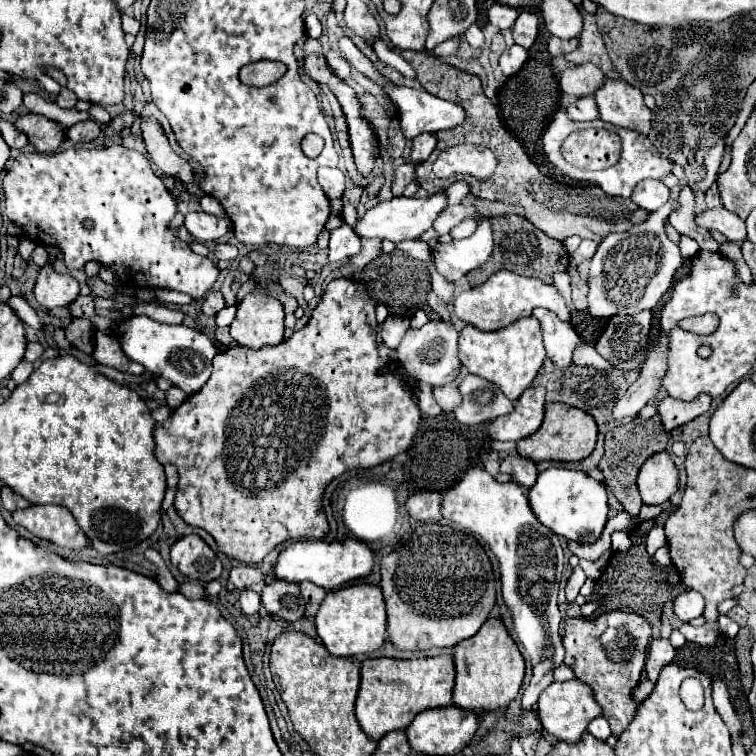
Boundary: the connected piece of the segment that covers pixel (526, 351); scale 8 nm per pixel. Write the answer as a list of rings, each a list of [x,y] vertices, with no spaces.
[[[530,316],[494,332],[480,332],[476,326],[466,324],[460,332],[458,358],[470,374],[492,380],[510,400],[518,400],[520,394],[532,384],[538,370],[542,368],[542,362],[546,360],[540,322]]]

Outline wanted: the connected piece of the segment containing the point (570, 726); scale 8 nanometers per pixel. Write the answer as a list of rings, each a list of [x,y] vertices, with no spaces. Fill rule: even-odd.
[[[578,678],[568,682],[552,682],[540,694],[538,710],[540,710],[540,722],[544,732],[564,742],[576,742],[584,734],[586,726],[602,714],[602,708],[598,708],[598,702],[592,698],[592,688],[588,688],[588,684],[584,684]]]

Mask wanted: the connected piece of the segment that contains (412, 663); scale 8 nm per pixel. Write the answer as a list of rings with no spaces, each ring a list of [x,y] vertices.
[[[448,654],[428,656],[416,660],[368,658],[362,662],[360,692],[356,698],[356,718],[360,728],[372,738],[380,740],[386,732],[404,730],[416,714],[452,704],[454,688],[454,660]]]

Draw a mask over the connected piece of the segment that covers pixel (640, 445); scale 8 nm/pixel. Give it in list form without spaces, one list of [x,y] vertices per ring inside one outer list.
[[[660,414],[644,420],[644,418],[634,418],[632,422],[628,424],[622,424],[614,430],[610,430],[606,434],[606,440],[604,440],[604,456],[600,460],[600,470],[604,474],[604,482],[608,484],[608,488],[614,492],[614,496],[620,500],[620,504],[624,506],[626,512],[630,512],[632,516],[638,516],[640,508],[642,508],[642,498],[638,494],[638,488],[636,488],[636,474],[640,470],[640,466],[650,458],[654,456],[656,452],[662,452],[666,450],[668,446],[668,440],[670,440],[670,434],[664,430],[662,426],[662,420],[660,420]]]

